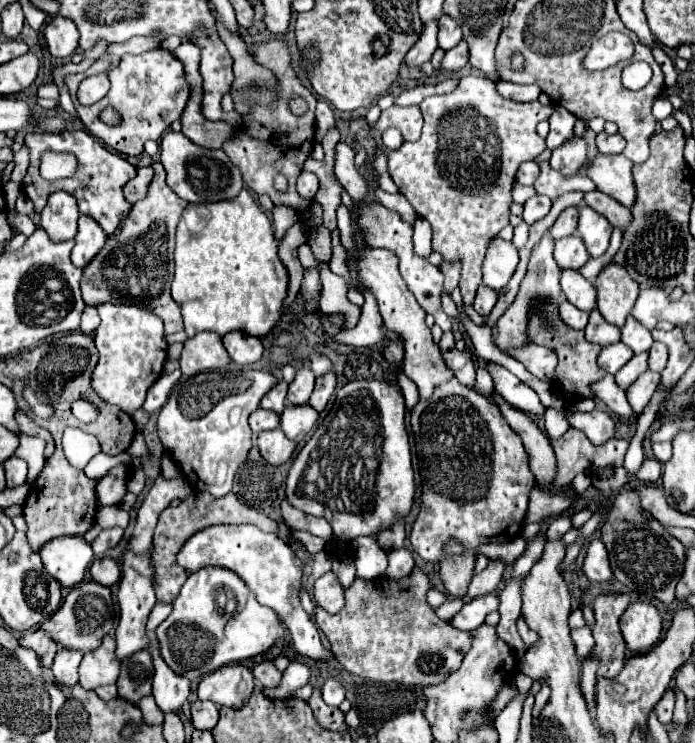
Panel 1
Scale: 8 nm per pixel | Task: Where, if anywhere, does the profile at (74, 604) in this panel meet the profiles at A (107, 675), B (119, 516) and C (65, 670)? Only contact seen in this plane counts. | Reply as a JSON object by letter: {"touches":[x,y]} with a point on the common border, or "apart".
{"A":{"touches":[99,644]},"B":"apart","C":{"touches":[71,649]}}

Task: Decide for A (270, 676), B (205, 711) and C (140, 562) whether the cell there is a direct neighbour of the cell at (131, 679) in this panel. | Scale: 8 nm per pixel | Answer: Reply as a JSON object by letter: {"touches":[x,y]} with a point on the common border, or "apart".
{"A":"apart","B":"apart","C":{"touches":[134,653]}}

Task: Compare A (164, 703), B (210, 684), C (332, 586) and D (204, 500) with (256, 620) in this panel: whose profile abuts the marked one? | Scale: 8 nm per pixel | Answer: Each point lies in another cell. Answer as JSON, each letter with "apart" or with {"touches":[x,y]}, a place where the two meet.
{"A":{"touches":[167,664]},"B":{"touches":[217,669]},"C":"apart","D":{"touches":[180,589]}}

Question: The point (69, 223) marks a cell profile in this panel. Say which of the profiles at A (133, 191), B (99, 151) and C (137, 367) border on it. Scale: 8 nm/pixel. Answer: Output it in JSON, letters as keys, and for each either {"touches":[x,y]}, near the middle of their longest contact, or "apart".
{"A":"apart","B":{"touches":[69,195]},"C":"apart"}

